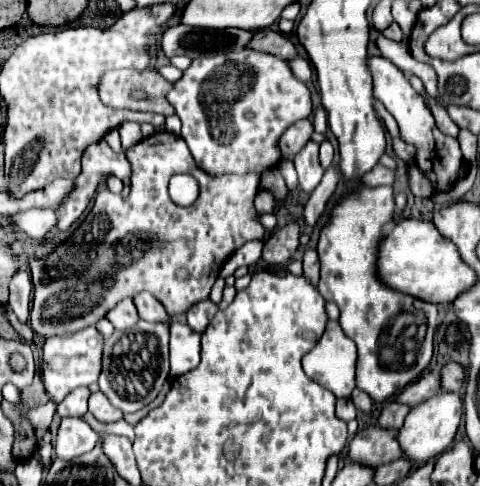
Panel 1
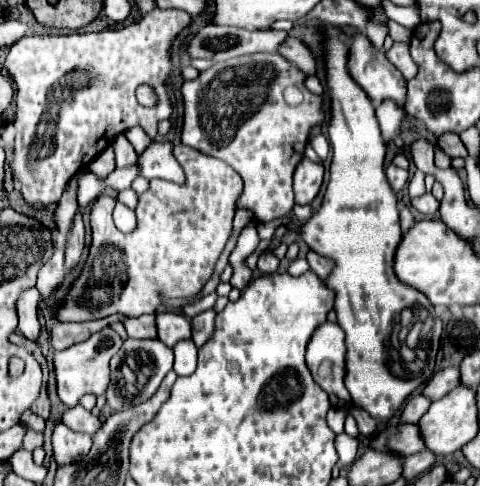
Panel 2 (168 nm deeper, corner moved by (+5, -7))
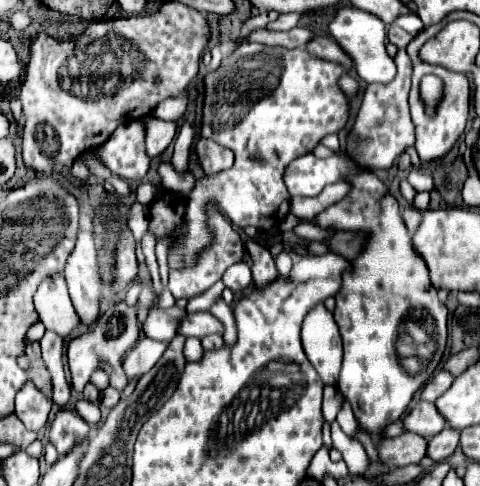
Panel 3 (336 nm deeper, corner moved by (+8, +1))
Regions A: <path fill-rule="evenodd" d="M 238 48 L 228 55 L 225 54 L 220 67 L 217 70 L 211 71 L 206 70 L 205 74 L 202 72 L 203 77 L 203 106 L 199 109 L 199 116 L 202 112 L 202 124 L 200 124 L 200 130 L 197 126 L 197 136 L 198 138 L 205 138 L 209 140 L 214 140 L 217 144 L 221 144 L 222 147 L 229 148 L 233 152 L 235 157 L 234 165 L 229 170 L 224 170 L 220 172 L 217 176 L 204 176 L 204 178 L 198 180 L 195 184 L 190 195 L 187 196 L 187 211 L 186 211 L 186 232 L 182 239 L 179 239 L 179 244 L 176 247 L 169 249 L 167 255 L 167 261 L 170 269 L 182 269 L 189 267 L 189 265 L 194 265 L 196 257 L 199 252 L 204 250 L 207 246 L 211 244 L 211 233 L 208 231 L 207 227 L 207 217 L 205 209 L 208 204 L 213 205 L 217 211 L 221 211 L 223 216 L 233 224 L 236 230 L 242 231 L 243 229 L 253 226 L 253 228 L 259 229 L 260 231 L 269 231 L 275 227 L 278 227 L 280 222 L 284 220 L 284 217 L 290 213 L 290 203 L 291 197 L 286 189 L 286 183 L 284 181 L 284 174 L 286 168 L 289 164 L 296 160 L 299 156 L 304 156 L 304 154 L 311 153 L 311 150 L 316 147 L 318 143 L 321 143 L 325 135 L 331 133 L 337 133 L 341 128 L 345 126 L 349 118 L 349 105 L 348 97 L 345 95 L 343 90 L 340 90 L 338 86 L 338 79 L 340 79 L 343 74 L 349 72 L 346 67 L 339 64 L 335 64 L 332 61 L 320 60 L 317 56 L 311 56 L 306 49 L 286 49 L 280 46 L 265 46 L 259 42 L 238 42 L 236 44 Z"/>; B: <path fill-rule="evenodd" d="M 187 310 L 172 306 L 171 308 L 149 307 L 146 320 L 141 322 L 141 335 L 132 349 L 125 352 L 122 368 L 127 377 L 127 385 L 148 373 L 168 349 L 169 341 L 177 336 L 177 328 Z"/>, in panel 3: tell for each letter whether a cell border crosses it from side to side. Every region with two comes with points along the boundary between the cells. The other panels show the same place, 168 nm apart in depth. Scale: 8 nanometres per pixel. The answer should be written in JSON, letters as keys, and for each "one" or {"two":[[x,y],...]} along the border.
{"A":"one","B":{"two":[[141,335],[155,339],[168,341]]}}

